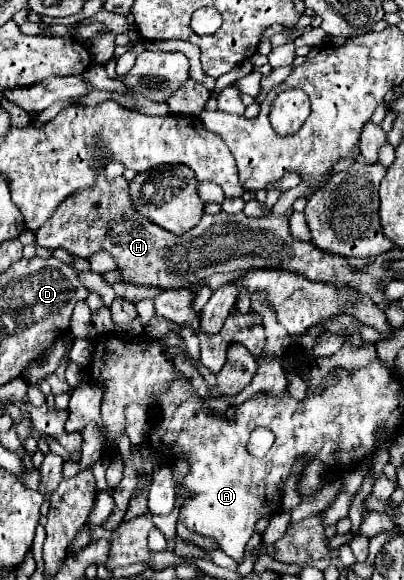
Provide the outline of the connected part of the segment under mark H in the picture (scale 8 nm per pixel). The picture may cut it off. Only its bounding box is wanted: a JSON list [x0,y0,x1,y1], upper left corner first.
[36,158,388,310]

